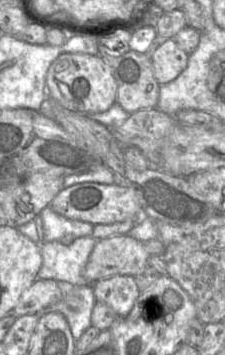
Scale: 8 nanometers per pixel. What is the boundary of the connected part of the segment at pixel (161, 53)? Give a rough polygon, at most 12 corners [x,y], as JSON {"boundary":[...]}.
{"boundary":[[173,39],[152,57],[157,82],[177,78],[188,57]]}

